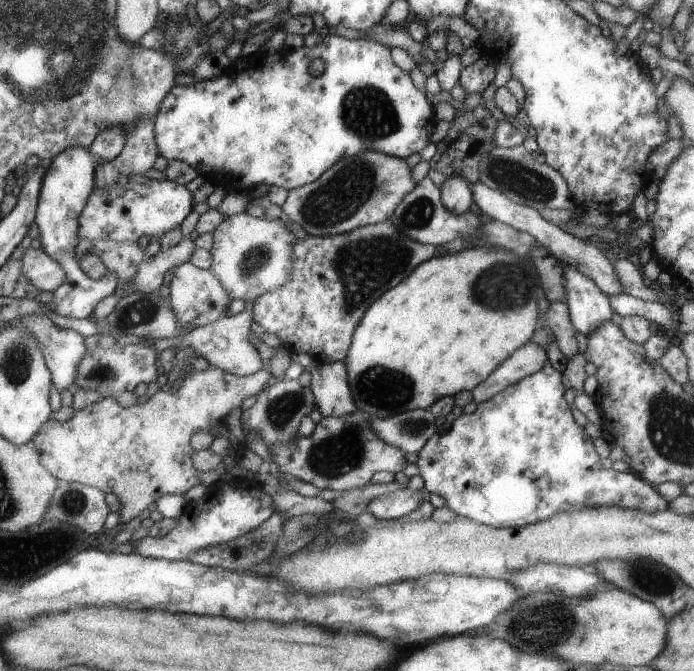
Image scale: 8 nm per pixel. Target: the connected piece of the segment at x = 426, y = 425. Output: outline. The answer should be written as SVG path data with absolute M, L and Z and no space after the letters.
M414 409L391 417L371 418L371 426L376 437L389 445L401 448L405 453L419 452L428 439L438 430L436 418L430 409Z

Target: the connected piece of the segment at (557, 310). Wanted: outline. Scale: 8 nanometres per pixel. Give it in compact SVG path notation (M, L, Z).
M566 302L551 303L546 316L544 318L541 317L540 324L541 326L544 324L544 326L548 326L551 329L560 350L568 359L580 353L578 341L576 341L577 328L572 324Z

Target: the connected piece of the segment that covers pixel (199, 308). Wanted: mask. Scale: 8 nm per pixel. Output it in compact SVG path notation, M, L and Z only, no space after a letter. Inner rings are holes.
M189 261L177 266L169 288L169 304L178 322L184 326L199 327L217 321L226 316L226 309L232 301L226 287L211 268L201 269Z

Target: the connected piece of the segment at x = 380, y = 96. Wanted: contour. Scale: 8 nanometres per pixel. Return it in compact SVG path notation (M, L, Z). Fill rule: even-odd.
M329 35L322 39L318 46L311 49L302 45L297 50L291 50L293 52L290 52L290 55L286 57L281 56L280 53L267 54L262 59L257 52L251 55L242 55L233 61L233 65L226 73L211 79L197 81L197 83L185 87L176 84L164 98L162 104L159 105L159 112L155 118L155 139L159 145L159 154L168 160L176 159L188 162L200 175L214 180L216 186L227 189L228 194L237 191L253 193L273 184L274 186L282 186L289 191L316 181L322 173L330 169L342 157L354 157L363 151L378 151L385 155L406 159L415 152L419 153L430 142L430 136L432 136L437 122L434 118L434 110L432 110L433 104L426 100L426 92L420 90L412 82L409 72L394 64L391 49L384 46L384 43L366 38L351 40L337 35ZM314 58L320 58L325 62L324 71L319 76L313 76L309 72L308 64Z

